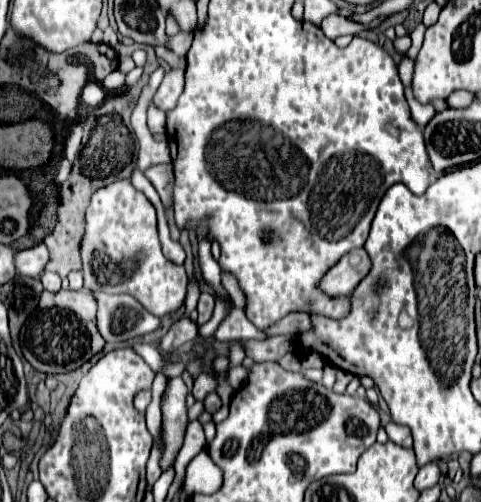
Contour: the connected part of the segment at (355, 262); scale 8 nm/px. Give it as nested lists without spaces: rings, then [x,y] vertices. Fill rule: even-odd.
[[[364,248],[350,250],[322,276],[318,286],[330,298],[348,296],[352,288],[356,288],[358,280],[362,280],[368,274],[368,268],[370,268],[370,260]]]

